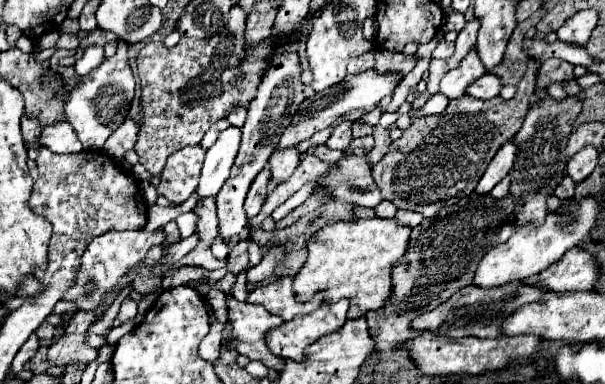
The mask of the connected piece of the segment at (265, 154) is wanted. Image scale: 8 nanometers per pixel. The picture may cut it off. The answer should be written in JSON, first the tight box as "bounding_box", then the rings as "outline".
{"bounding_box":[216,42,304,242],"outline":[[[296,42],[290,44],[282,44],[276,54],[272,56],[270,66],[264,72],[264,78],[258,86],[256,98],[250,102],[248,106],[248,116],[246,116],[246,124],[242,128],[242,144],[240,144],[240,152],[236,156],[236,162],[232,166],[232,174],[230,178],[224,182],[224,186],[220,188],[220,194],[216,196],[216,204],[218,204],[218,238],[222,238],[224,242],[230,242],[232,238],[238,240],[246,240],[250,234],[250,224],[248,218],[244,214],[244,198],[246,192],[252,184],[252,180],[256,178],[256,174],[266,166],[268,158],[272,156],[272,152],[278,146],[282,128],[286,128],[290,124],[290,116],[298,112],[304,94],[302,94],[302,80],[300,80],[300,60],[298,60],[298,46]]]}

